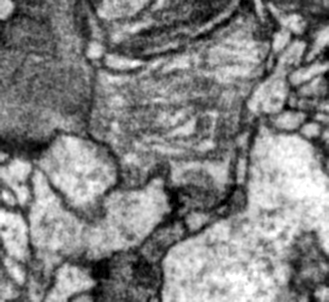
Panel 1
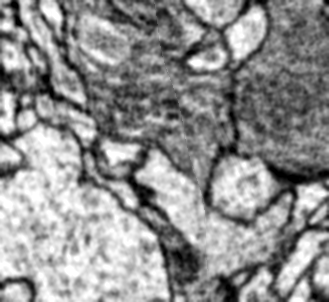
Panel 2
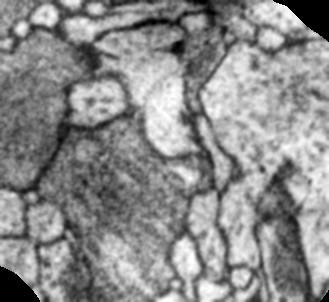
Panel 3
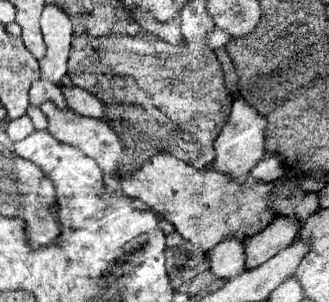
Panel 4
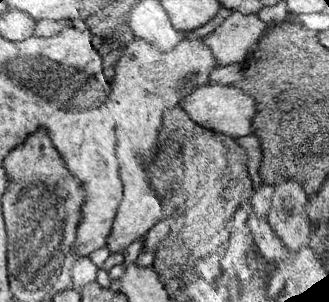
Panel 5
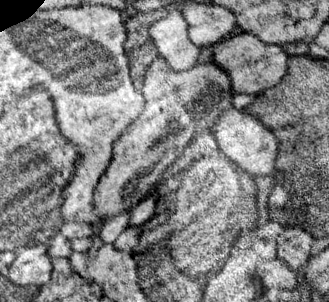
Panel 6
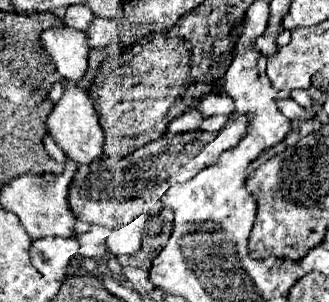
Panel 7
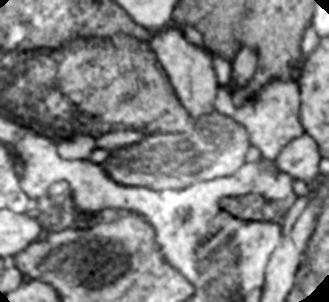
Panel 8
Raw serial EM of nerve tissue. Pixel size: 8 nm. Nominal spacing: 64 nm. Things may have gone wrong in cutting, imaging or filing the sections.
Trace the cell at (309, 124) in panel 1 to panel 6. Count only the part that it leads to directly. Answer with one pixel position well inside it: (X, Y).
(59, 246)

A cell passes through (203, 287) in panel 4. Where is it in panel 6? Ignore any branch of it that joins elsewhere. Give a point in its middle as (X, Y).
(140, 51)

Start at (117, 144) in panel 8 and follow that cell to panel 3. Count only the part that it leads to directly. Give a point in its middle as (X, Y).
(185, 259)

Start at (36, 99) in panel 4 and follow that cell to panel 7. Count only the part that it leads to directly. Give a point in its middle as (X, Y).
(210, 125)

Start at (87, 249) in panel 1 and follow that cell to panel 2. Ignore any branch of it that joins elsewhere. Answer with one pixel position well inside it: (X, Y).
(212, 246)

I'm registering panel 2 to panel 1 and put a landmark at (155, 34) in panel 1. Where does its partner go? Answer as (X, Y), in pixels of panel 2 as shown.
(184, 43)

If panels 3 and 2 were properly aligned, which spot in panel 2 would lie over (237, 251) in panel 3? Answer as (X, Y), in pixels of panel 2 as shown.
(45, 132)

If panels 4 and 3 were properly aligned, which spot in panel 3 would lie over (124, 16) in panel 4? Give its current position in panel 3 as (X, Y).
(86, 278)

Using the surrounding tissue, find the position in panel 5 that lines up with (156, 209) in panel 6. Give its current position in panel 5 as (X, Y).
(169, 201)

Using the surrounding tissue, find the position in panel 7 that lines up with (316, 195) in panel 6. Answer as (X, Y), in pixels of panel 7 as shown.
(37, 56)

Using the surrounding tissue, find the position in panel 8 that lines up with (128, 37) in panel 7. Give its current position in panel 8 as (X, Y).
(96, 32)

